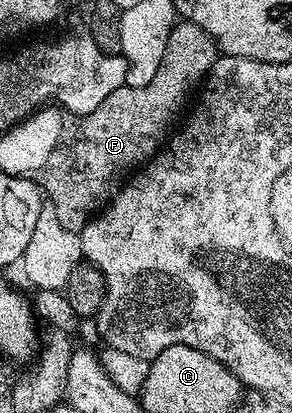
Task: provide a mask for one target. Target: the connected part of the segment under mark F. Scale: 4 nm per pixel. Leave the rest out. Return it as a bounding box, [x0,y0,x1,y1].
[43,20,218,235]

